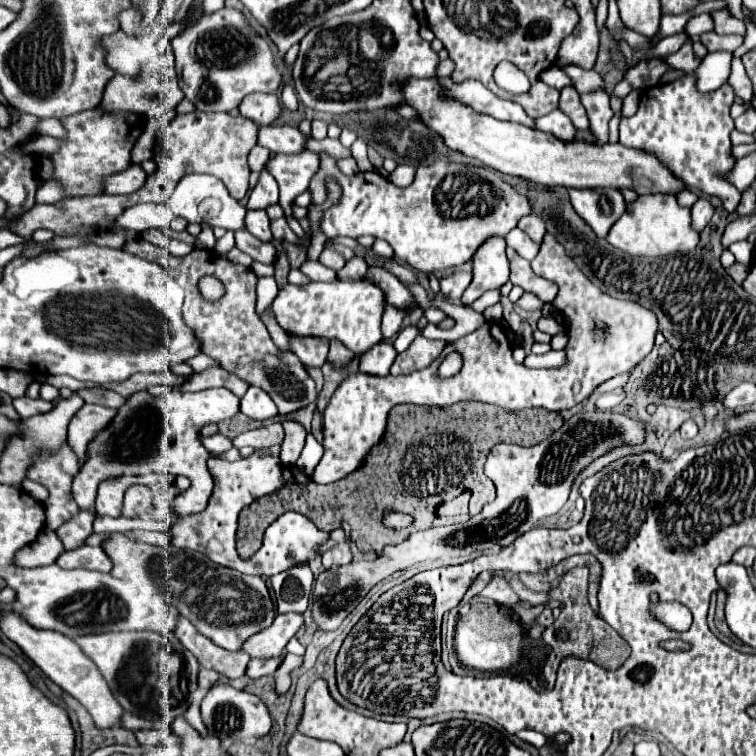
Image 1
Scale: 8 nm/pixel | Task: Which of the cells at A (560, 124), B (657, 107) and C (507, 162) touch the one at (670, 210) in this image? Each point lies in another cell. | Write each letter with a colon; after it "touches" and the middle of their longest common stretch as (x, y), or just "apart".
A: apart
B: apart
C: touches (657, 192)

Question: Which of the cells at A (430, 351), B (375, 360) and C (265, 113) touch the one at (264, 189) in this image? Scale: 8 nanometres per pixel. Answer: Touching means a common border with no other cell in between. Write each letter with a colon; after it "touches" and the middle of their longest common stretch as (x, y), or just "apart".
A: apart
B: apart
C: apart

